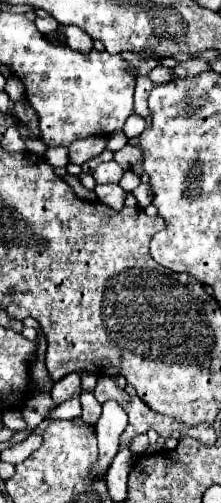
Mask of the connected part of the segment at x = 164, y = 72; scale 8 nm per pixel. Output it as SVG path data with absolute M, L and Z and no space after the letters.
M158 66L158 68L154 68L154 70L148 72L148 78L150 78L154 84L164 84L164 82L174 82L176 76L174 76L172 70Z

